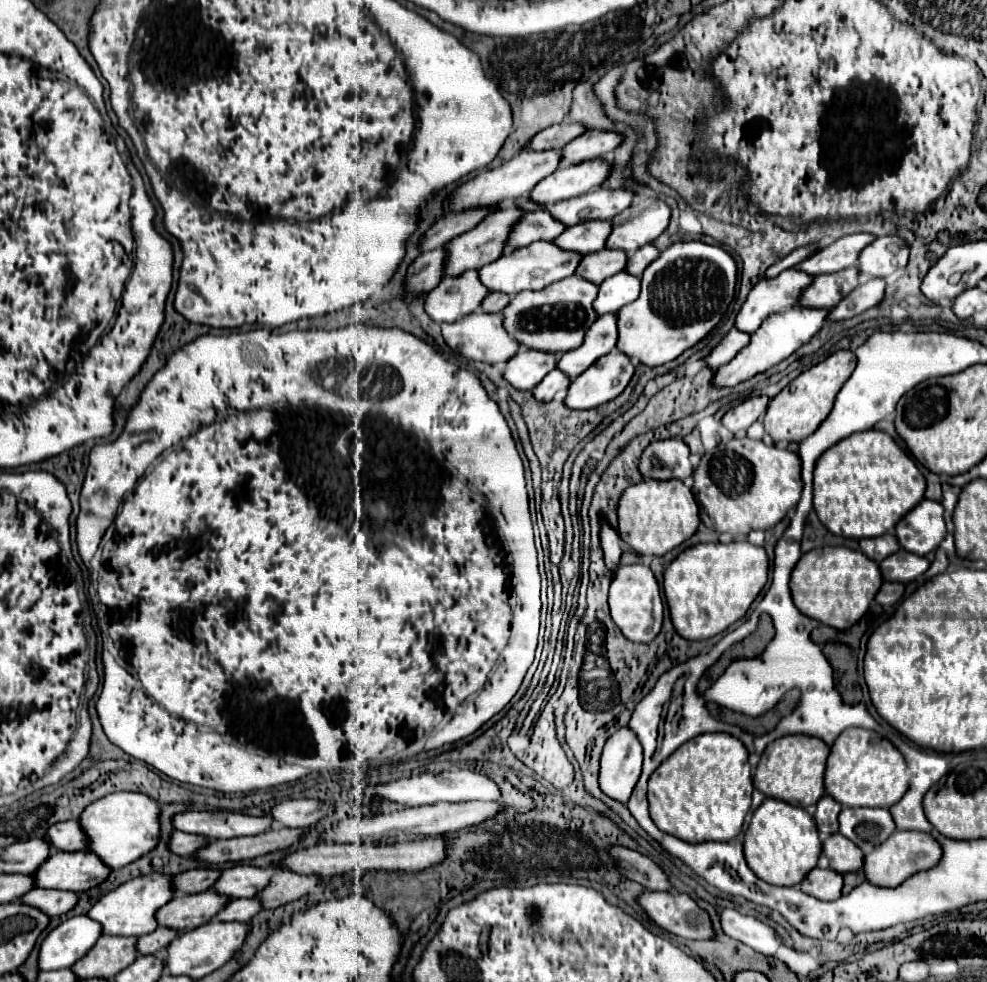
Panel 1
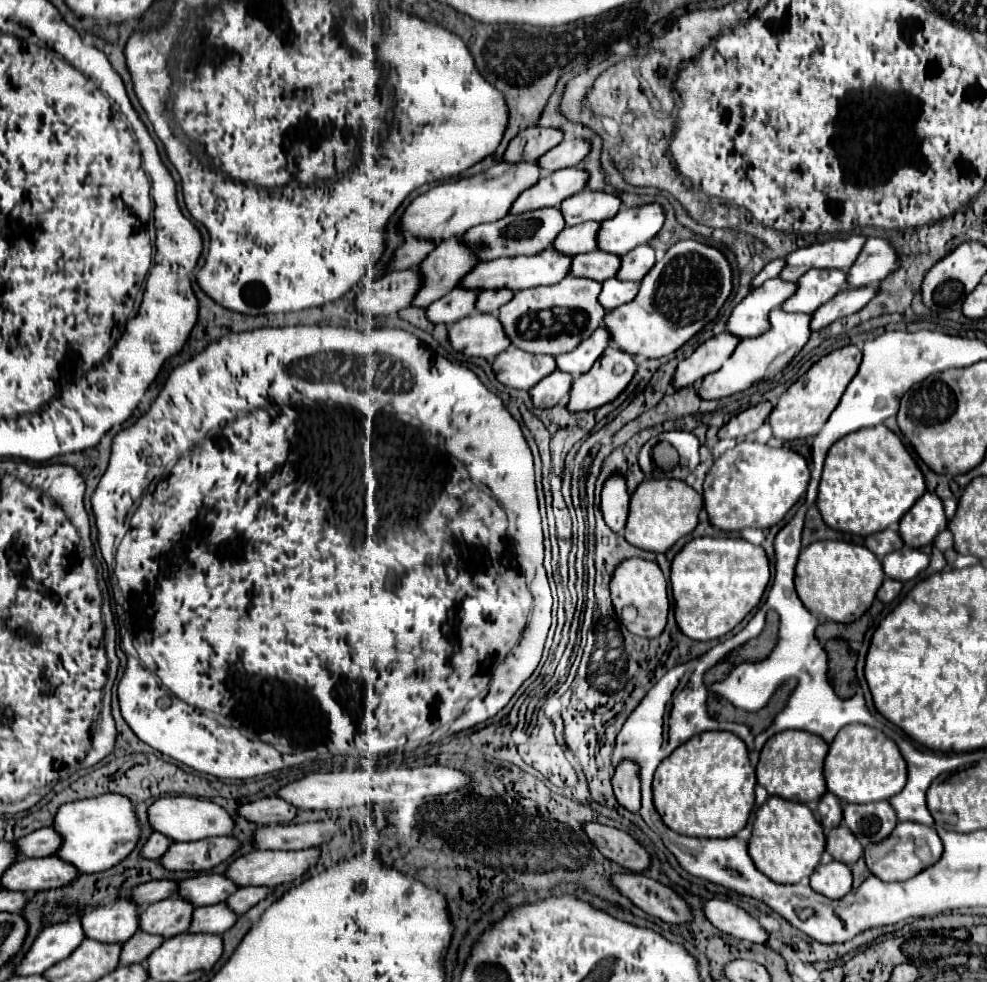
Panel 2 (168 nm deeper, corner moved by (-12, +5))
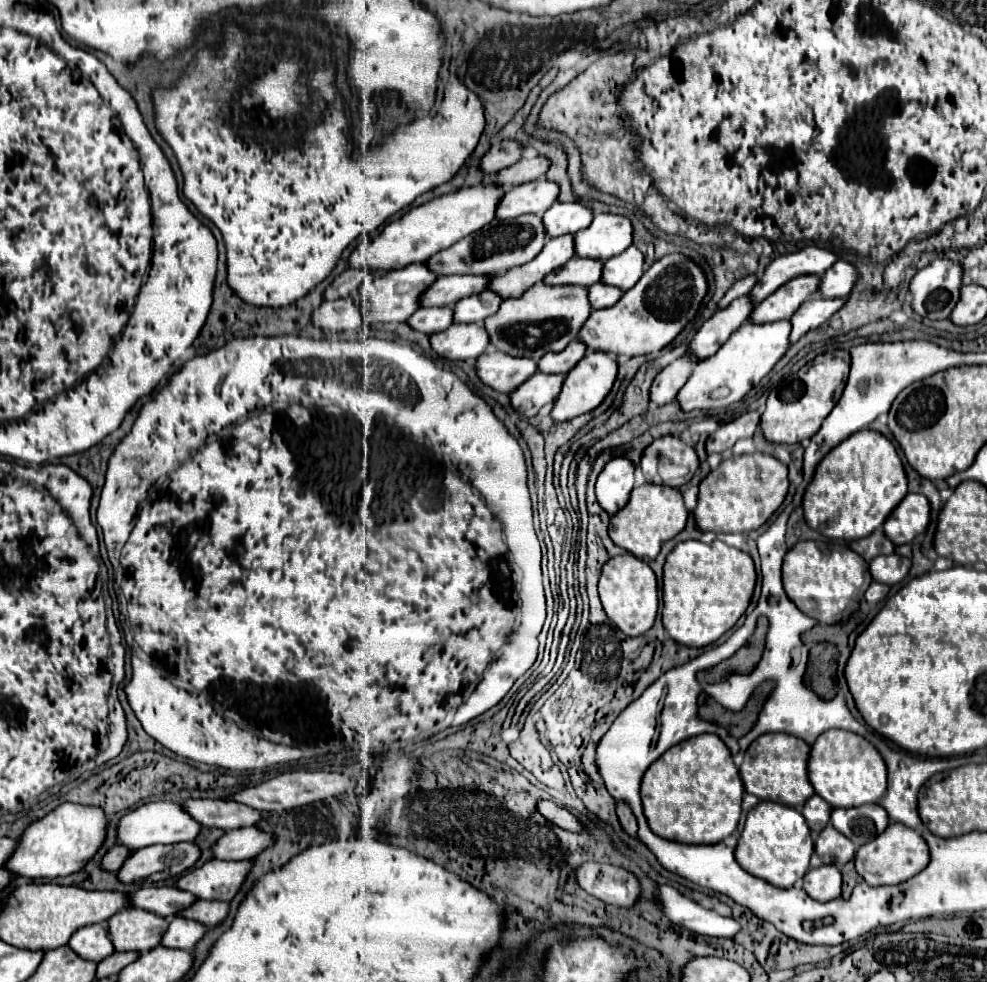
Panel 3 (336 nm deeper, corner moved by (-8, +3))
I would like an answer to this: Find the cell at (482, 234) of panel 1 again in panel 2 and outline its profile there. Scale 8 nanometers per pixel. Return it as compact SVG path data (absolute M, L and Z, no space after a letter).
M459 238L437 244L417 266L417 270L425 274L425 286L421 286L421 294L413 298L413 306L427 308L431 302L445 296L475 264L477 256L469 246L463 246Z

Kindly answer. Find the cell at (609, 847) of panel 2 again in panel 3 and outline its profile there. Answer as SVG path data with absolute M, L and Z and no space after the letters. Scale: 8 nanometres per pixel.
M539 802L537 808L539 808L539 812L541 812L549 822L557 824L557 826L563 828L563 830L579 832L579 834L585 830L585 824L583 824L575 814L571 814L567 808L561 808L561 806L553 804L553 802Z

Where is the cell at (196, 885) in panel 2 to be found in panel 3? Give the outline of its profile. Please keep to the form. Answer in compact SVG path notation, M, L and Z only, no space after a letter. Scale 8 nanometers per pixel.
M161 886L161 888L141 888L131 896L131 906L149 910L163 918L173 918L181 910L189 908L193 902L197 902L197 896L191 892L185 892L175 886Z

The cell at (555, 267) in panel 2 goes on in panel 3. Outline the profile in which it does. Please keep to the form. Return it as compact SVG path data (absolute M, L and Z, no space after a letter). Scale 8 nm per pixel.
M451 274L451 276L439 276L437 282L433 282L433 288L425 292L421 306L453 306L461 298L467 298L471 294L481 294L489 288L493 276L489 274Z

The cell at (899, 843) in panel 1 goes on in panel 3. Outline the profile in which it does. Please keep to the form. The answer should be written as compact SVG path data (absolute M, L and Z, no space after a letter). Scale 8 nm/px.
M891 822L889 828L877 836L877 840L861 846L855 854L855 868L863 876L865 882L871 886L887 886L887 884L901 884L911 876L919 874L929 864L929 846L925 844L923 836L899 822Z

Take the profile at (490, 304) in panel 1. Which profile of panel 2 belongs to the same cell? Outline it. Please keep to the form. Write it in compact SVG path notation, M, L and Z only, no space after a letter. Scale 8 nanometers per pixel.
M481 290L477 294L477 312L495 314L503 304L507 304L513 298L511 290Z

